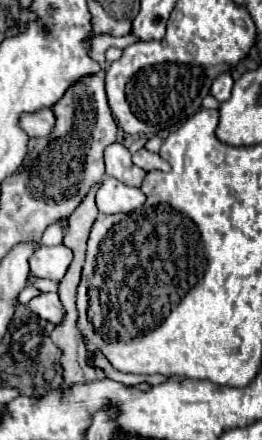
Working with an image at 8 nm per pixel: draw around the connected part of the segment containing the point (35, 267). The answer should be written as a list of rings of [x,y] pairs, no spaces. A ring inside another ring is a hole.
[[[59,244],[59,246],[39,246],[31,258],[29,258],[29,266],[31,266],[31,274],[37,278],[49,278],[59,282],[65,274],[65,270],[69,268],[73,260],[73,254],[67,246]]]

